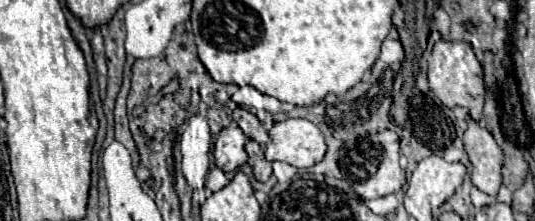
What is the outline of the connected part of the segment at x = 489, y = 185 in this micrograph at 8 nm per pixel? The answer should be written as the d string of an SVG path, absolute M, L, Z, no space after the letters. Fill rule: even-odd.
M469 120L469 128L463 136L463 146L469 154L469 160L473 164L471 180L473 184L489 194L497 196L497 190L501 186L501 166L503 166L503 150L495 142L493 134L485 128L481 128L475 120Z

